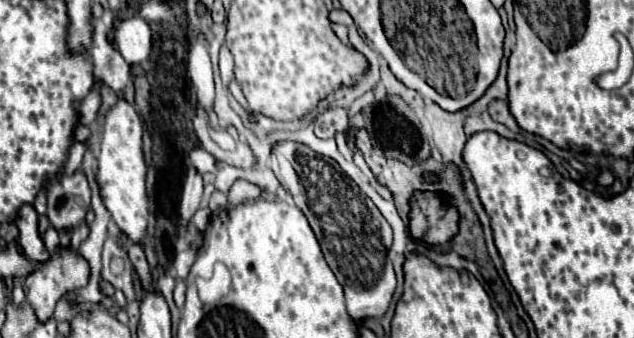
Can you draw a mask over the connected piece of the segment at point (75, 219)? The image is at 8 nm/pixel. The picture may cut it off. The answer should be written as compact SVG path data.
M83 171L63 175L51 183L47 193L47 217L55 229L73 229L85 221L91 189Z

